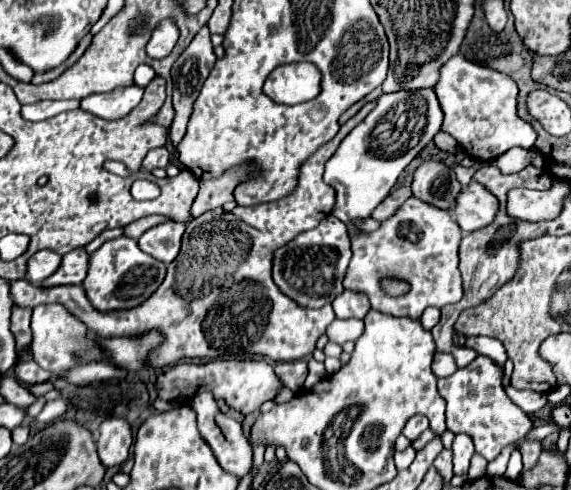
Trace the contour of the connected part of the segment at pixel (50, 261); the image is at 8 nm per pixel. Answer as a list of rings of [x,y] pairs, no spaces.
[[[38,251],[28,261],[28,273],[26,279],[32,283],[42,283],[48,279],[60,265],[60,257],[52,251]]]

